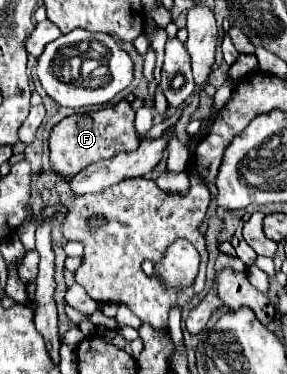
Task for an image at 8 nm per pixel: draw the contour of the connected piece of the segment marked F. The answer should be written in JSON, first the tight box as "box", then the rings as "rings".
{"box":[50,99,140,179],"rings":[[[126,99],[100,111],[90,111],[84,115],[76,113],[62,119],[50,131],[52,169],[66,173],[72,179],[80,169],[84,169],[94,161],[110,159],[114,157],[114,153],[120,153],[120,151],[134,151],[138,147],[138,141],[140,139],[134,133],[134,111]]]}

